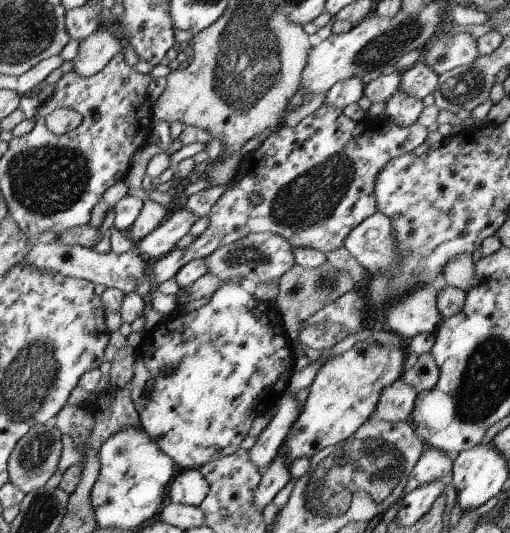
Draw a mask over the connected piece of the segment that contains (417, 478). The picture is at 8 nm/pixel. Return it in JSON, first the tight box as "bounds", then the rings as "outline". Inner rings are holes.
{"bounds":[403,447,452,495],"outline":[[[426,447],[408,475],[403,494],[405,495],[418,486],[428,484],[433,480],[440,480],[442,477],[448,478],[451,474],[452,465],[452,460],[443,452],[438,452],[432,447]]]}

